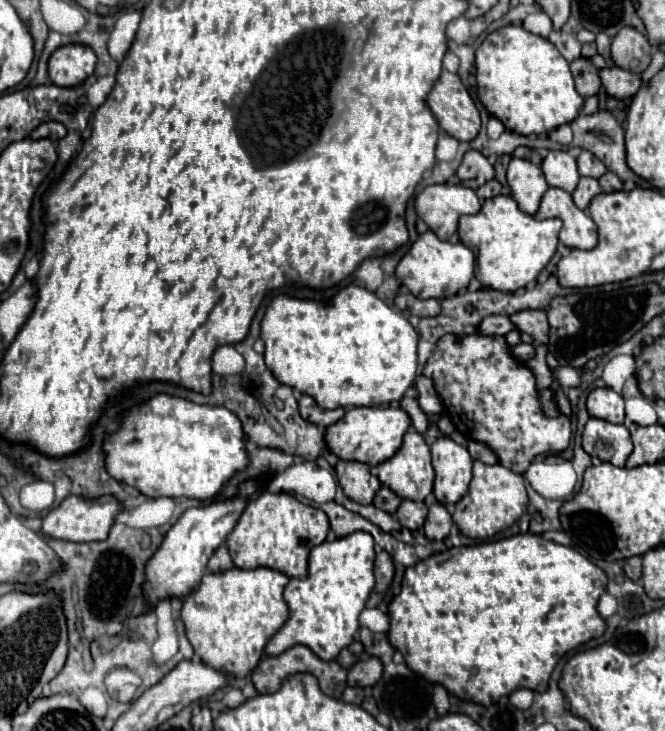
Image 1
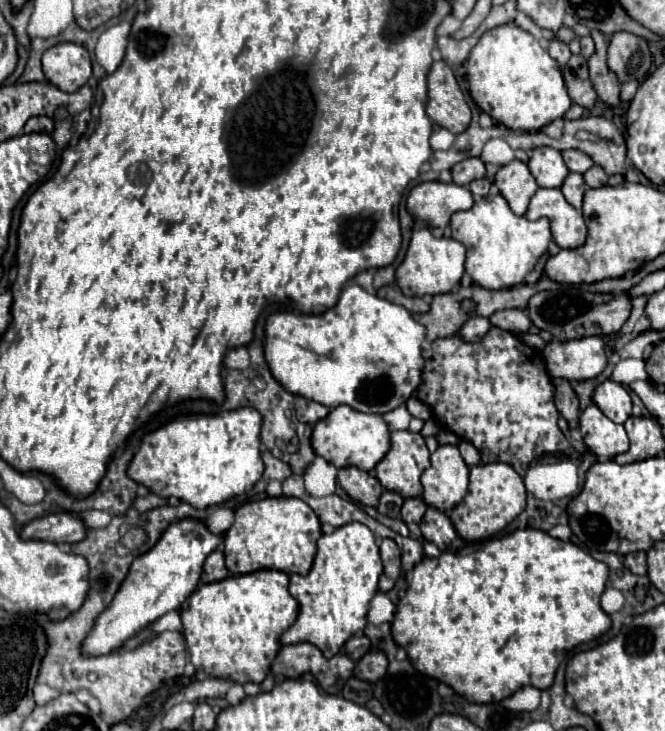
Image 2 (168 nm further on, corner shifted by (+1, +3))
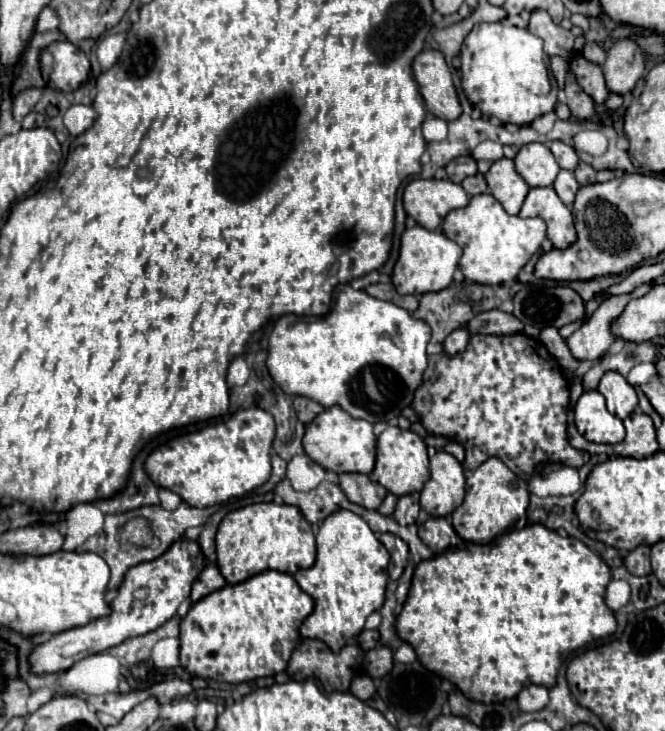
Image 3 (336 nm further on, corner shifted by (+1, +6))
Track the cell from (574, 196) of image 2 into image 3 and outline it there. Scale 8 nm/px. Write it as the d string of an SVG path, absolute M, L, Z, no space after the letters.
M560 170L556 182L554 182L554 190L560 194L560 200L566 204L566 206L572 206L574 204L574 198L576 198L576 192L578 192L580 184L576 182L574 178L574 172L572 170Z

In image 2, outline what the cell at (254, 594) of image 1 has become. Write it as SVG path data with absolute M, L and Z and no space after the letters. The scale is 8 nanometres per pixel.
M262 569L200 585L180 607L184 639L192 665L198 673L206 673L210 677L220 677L234 683L262 683L272 667L272 657L276 657L282 647L280 635L296 621L298 609L300 605L288 591L288 575L284 571Z

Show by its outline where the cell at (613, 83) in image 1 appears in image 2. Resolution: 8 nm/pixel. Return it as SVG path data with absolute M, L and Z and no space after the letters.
M592 31L590 37L596 43L596 53L588 59L588 67L590 67L590 81L596 89L596 95L600 101L604 101L606 105L616 107L620 103L620 81L616 79L616 75L608 69L606 65L606 43L604 43L604 35L600 31Z

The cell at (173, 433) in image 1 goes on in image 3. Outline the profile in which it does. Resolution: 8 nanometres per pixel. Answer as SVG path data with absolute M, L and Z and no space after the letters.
M262 408L234 412L228 422L216 422L198 432L188 432L158 446L144 462L150 480L176 492L196 508L214 506L228 498L242 496L270 478L270 448L274 440L274 418Z

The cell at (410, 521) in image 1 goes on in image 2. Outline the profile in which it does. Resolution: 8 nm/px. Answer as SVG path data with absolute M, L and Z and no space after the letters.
M414 497L414 499L404 499L404 505L402 505L402 521L404 523L420 523L424 513L426 513L426 503L420 499L420 497Z

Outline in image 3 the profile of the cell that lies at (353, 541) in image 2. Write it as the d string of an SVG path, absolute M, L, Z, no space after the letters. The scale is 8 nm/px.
M350 510L330 514L320 524L316 546L318 556L314 566L294 574L298 586L314 598L314 610L302 622L300 636L322 640L334 654L338 654L364 630L366 618L384 604L390 554L370 526Z

